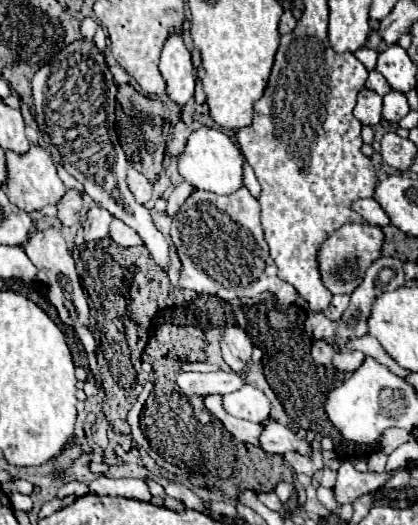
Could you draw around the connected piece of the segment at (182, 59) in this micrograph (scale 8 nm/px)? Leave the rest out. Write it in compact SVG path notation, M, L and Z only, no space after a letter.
M186 18L174 32L168 36L160 56L160 72L166 80L166 92L176 104L186 104L194 96L196 70L190 60L190 52L182 40L182 34L190 30L190 20Z

